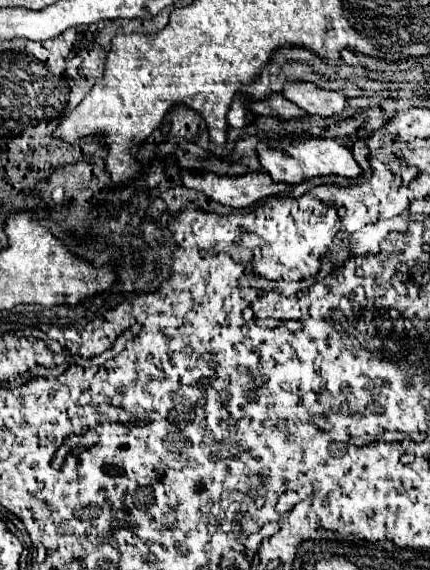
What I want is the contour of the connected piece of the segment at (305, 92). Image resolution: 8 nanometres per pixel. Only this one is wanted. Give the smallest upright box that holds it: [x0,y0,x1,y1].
[282,81,346,117]

